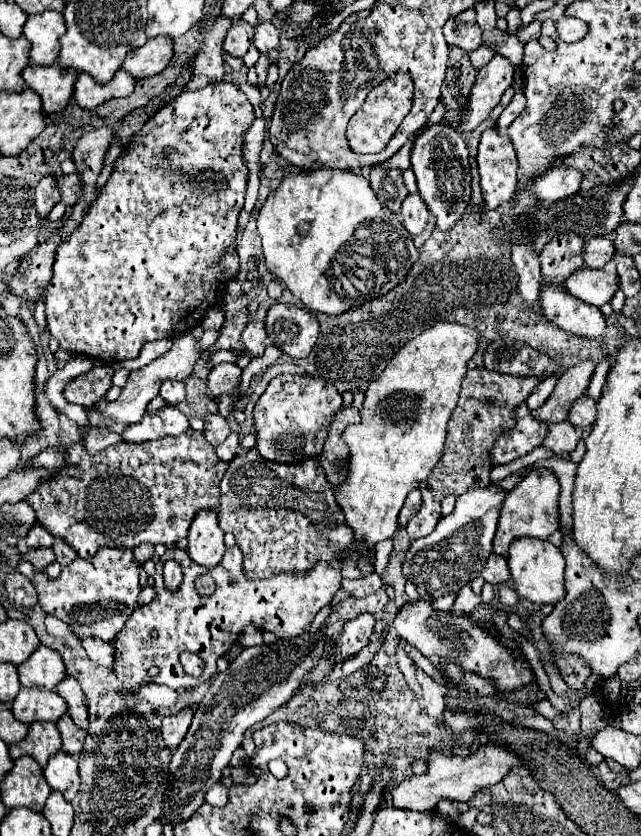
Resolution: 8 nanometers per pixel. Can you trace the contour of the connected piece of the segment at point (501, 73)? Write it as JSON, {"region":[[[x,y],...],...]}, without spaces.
{"region":[[[495,55],[483,69],[479,69],[467,103],[467,117],[459,123],[463,133],[473,133],[473,129],[489,117],[493,107],[501,101],[503,91],[513,83],[513,73],[515,67],[501,55]]]}

